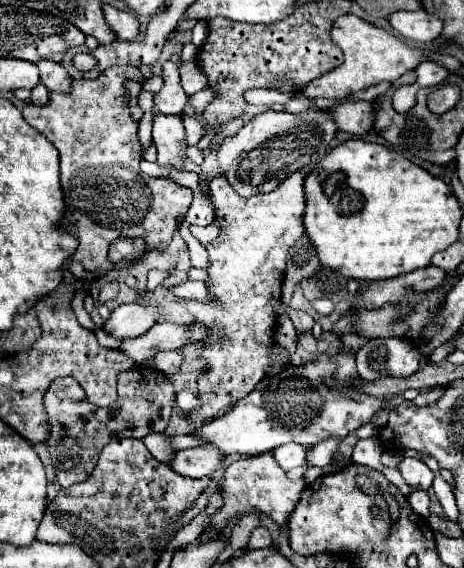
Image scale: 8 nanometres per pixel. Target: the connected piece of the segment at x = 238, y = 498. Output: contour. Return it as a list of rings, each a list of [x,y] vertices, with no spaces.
[[[271,452],[259,454],[259,456],[249,456],[249,458],[239,458],[225,466],[225,476],[219,482],[221,486],[221,498],[223,506],[215,510],[215,514],[209,518],[211,522],[205,526],[203,534],[209,536],[219,536],[227,528],[227,522],[243,512],[243,510],[259,510],[265,516],[271,518],[277,524],[287,524],[291,512],[295,510],[295,504],[299,502],[299,496],[305,488],[305,480],[289,480],[283,472],[283,468],[277,464],[275,456]]]

